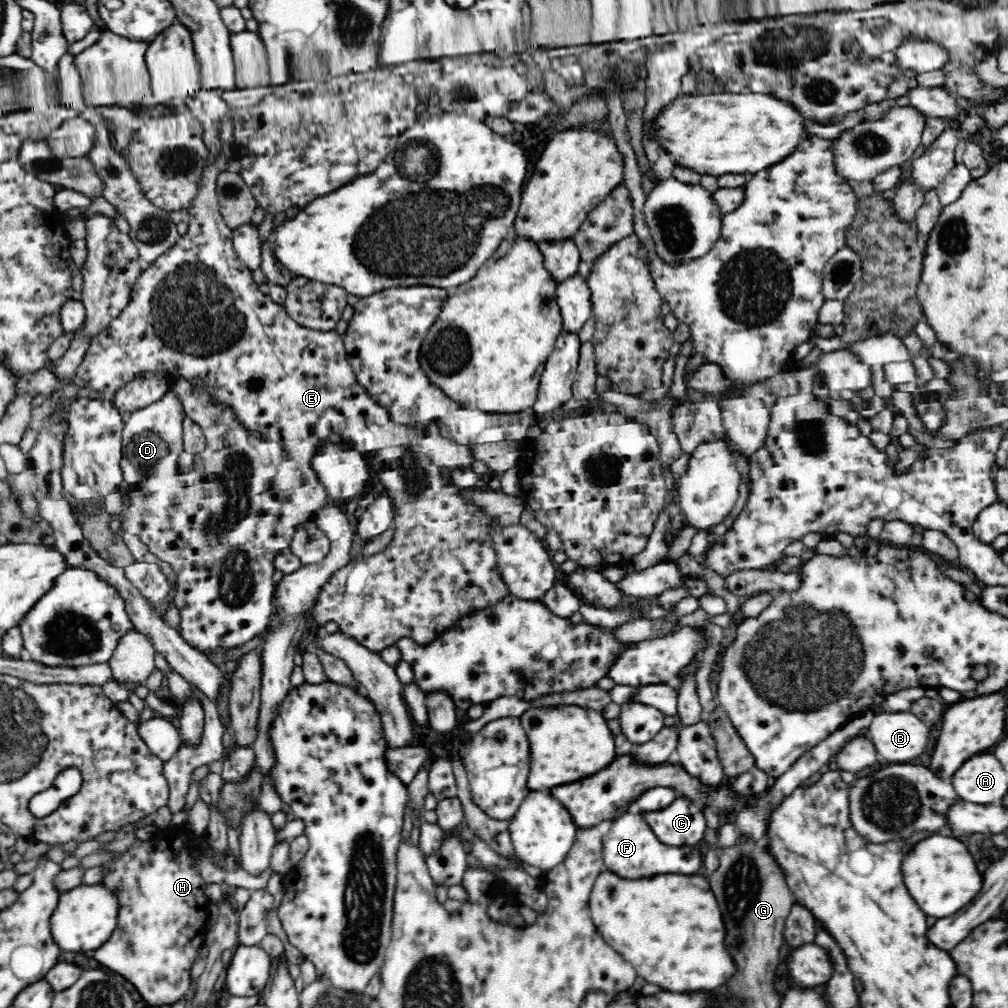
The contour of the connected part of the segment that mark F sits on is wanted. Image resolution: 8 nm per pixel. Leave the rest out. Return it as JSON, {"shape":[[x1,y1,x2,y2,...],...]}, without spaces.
{"shape":[[626,813,610,822,610,830,603,836,602,851,605,866,620,878,640,880,640,876,656,874,694,874,702,866,702,852,697,846,664,846,640,814]]}

